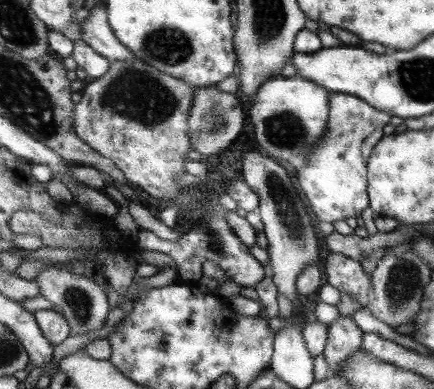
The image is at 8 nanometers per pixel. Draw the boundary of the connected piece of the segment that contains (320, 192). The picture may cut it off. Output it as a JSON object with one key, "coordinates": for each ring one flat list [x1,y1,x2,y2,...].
{"coordinates":[[341,93,328,94,328,109,325,133,313,146,310,162,296,171,296,177,315,218,333,223,357,218,369,207,369,159,374,146,384,136,382,128,390,122,390,113,373,108,360,97]]}

